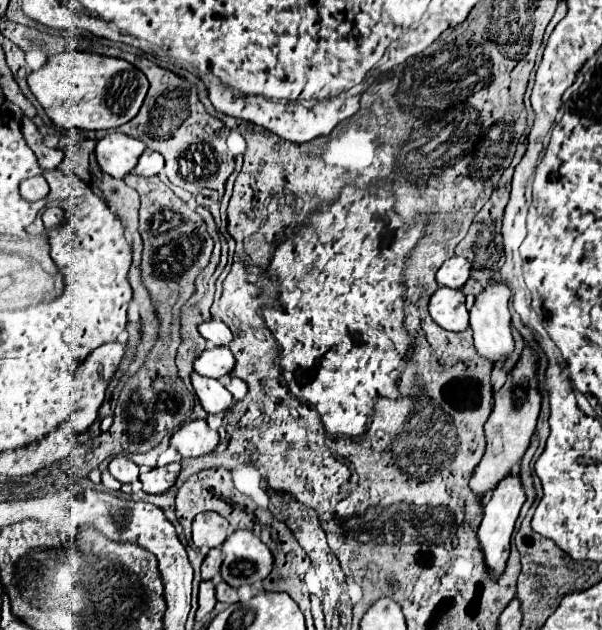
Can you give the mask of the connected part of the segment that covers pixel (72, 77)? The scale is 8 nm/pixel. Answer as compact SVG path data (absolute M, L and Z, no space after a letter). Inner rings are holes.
M67 51L47 59L47 63L27 77L29 89L45 109L47 117L61 129L117 129L131 121L147 95L147 77L131 63L115 57Z

